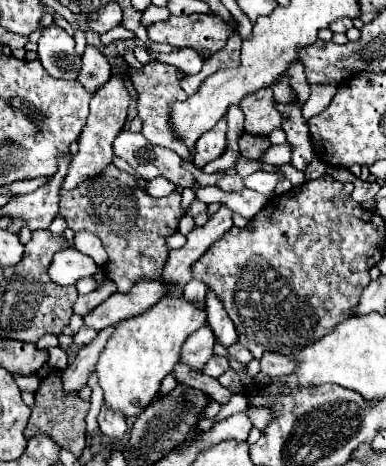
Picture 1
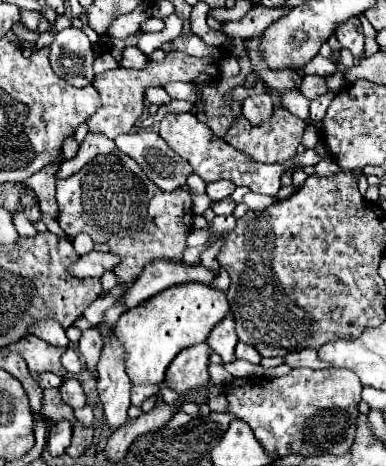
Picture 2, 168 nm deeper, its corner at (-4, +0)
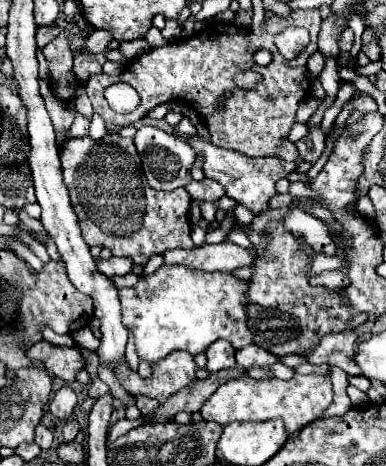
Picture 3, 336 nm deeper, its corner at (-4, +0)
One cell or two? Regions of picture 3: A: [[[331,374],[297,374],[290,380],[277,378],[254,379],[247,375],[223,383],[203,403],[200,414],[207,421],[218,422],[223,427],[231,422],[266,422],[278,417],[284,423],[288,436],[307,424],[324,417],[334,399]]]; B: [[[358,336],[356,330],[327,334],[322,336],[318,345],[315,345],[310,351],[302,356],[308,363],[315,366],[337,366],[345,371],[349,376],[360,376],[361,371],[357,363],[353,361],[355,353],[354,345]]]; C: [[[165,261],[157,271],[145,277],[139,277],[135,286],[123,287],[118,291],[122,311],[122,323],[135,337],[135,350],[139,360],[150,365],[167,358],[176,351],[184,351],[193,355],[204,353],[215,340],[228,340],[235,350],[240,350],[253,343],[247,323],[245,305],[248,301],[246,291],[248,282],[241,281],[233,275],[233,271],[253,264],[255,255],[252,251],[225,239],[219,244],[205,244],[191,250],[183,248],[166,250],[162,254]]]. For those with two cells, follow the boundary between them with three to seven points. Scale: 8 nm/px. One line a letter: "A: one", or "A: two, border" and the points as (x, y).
A: one
B: one
C: two, border (163, 265), (181, 264), (203, 271), (230, 271), (232, 273)

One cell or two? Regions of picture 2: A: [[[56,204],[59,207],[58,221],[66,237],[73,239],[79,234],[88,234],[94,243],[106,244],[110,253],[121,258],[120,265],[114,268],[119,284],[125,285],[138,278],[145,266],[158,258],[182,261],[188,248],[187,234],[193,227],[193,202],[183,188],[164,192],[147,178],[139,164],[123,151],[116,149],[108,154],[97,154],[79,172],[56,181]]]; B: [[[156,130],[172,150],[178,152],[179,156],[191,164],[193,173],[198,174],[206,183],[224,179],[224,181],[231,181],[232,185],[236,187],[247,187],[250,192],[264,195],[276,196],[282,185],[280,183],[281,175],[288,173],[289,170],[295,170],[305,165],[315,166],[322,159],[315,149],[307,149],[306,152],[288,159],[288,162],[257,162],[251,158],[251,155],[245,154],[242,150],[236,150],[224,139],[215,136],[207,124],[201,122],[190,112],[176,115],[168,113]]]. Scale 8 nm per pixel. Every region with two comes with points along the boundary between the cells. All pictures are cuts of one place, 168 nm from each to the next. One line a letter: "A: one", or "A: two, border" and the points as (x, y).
A: one
B: one

